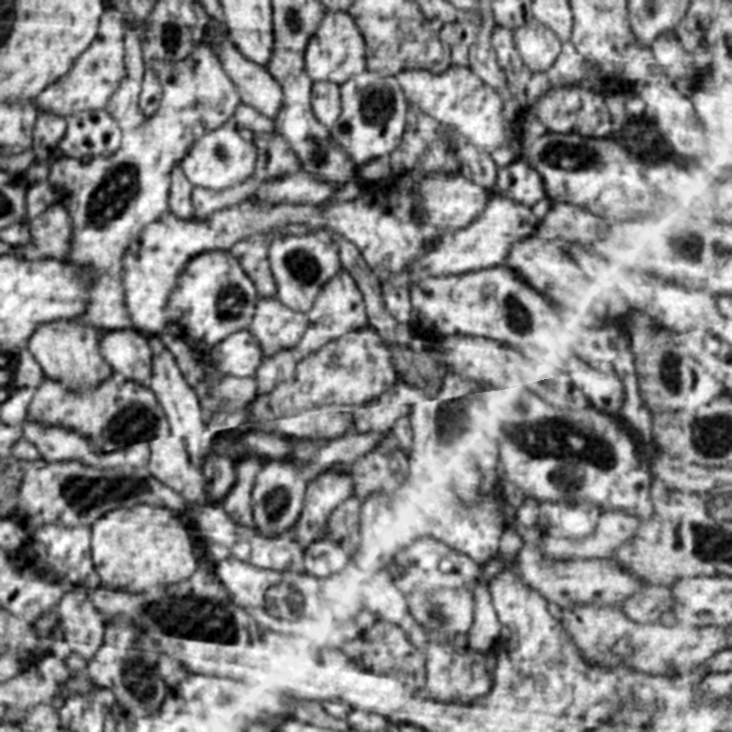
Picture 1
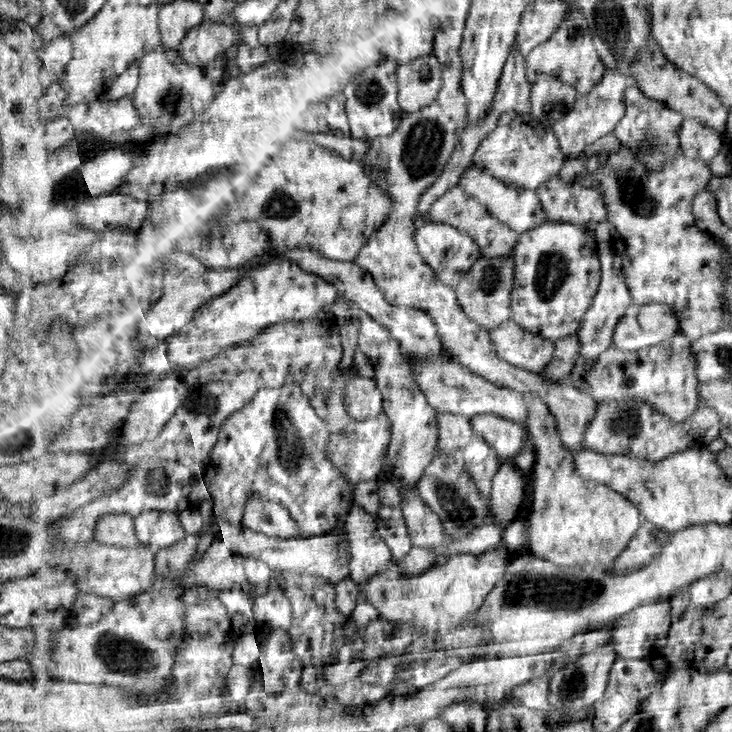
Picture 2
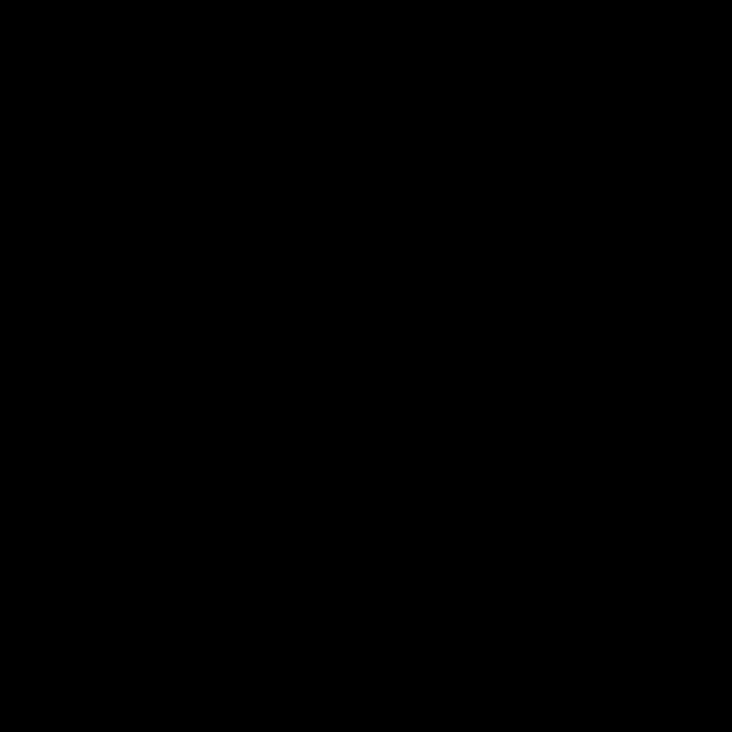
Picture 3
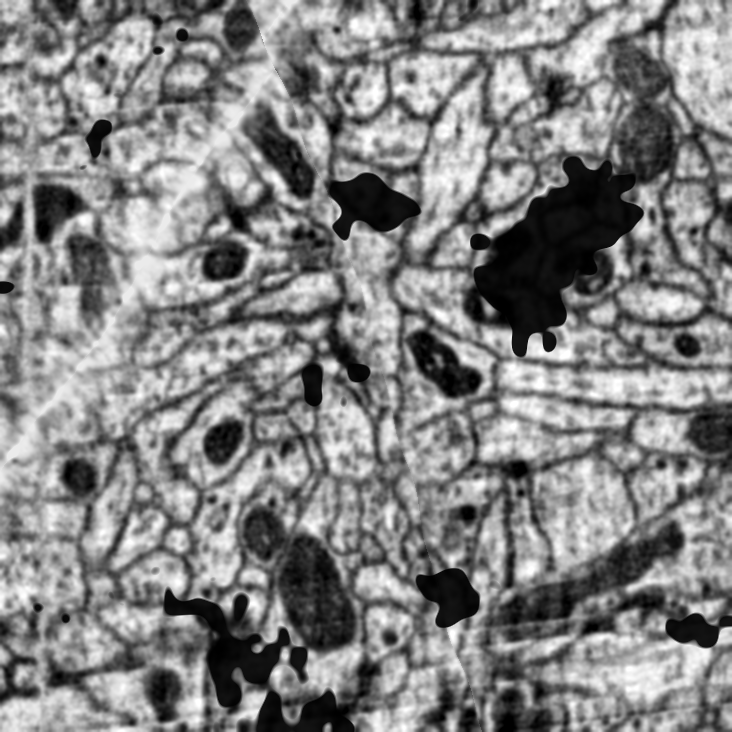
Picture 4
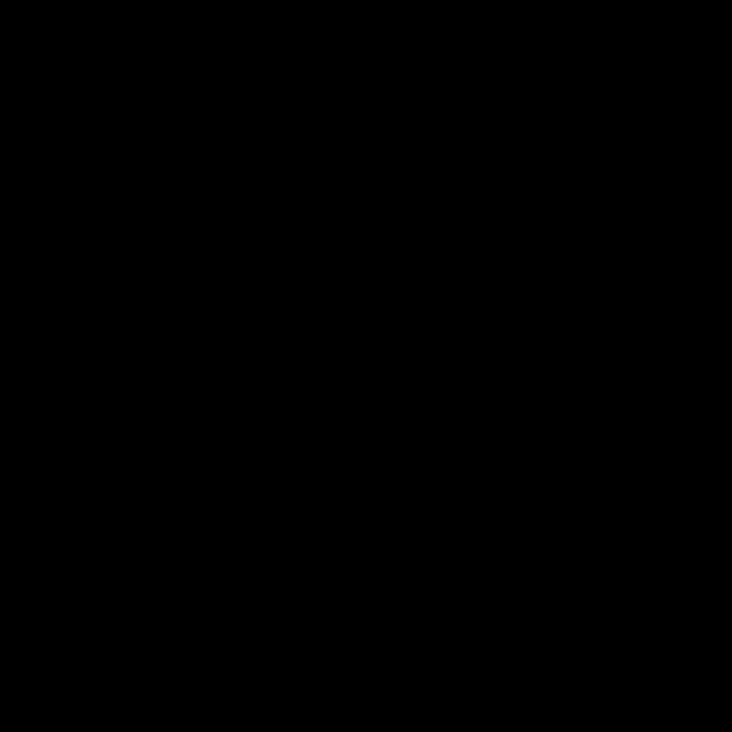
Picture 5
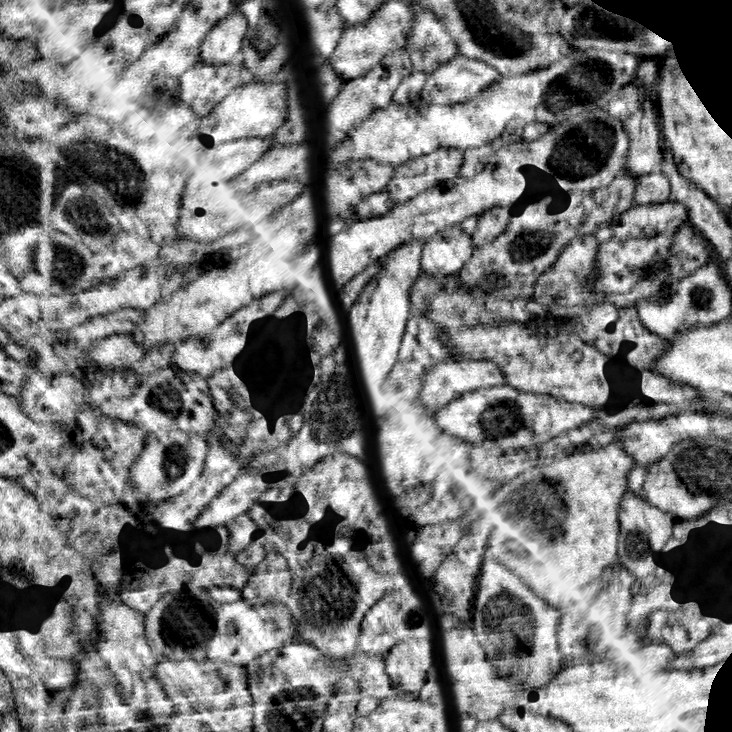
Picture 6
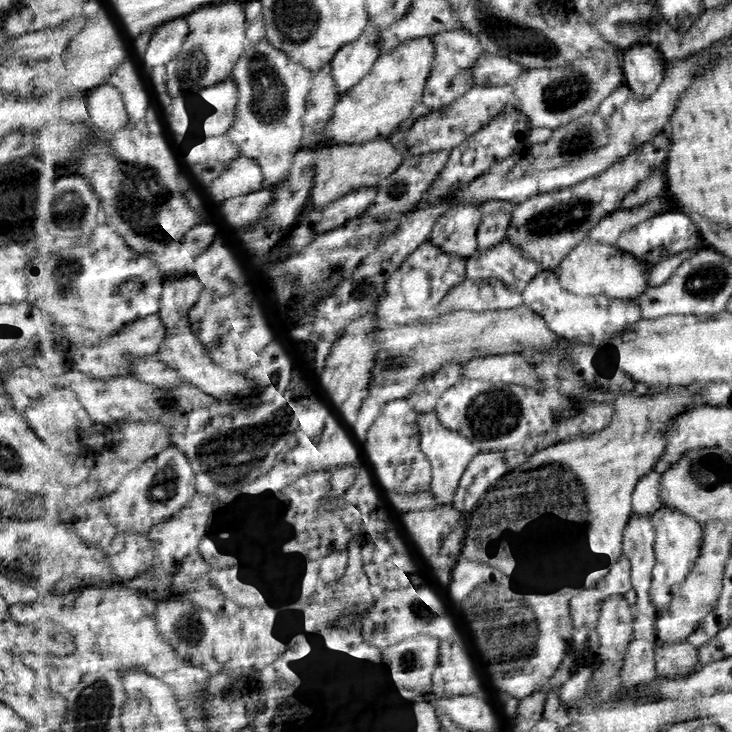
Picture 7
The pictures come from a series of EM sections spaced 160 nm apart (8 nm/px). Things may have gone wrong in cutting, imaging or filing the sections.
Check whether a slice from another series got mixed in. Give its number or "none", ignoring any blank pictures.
none

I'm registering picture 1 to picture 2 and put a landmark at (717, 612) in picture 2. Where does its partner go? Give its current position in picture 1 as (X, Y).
(10, 632)

